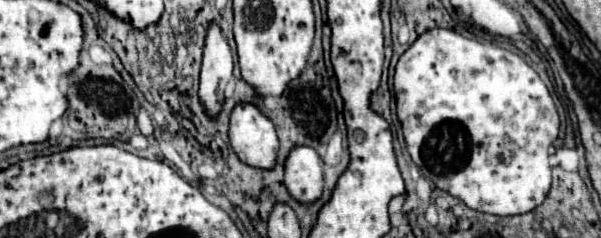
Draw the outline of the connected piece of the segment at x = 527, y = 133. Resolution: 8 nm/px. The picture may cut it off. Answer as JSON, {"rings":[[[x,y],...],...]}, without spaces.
{"rings":[[[429,29],[421,33],[415,43],[399,57],[397,67],[395,67],[395,77],[393,77],[393,91],[395,91],[395,101],[399,109],[399,121],[403,129],[403,137],[407,143],[407,151],[415,165],[421,169],[421,173],[431,179],[439,189],[451,193],[453,197],[459,197],[467,207],[483,211],[483,213],[493,213],[493,215],[521,215],[527,211],[533,211],[537,205],[543,203],[543,199],[549,193],[551,187],[551,167],[549,167],[549,147],[557,139],[559,133],[559,115],[555,109],[555,103],[545,87],[545,83],[539,79],[539,75],[513,51],[507,51],[503,47],[491,45],[491,43],[481,43],[477,39],[467,39],[451,29]]]}

